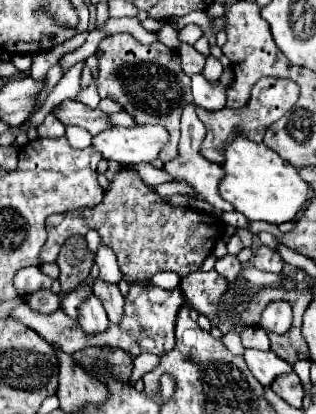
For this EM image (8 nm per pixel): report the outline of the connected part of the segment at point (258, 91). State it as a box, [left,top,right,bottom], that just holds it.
[197,77,299,165]

